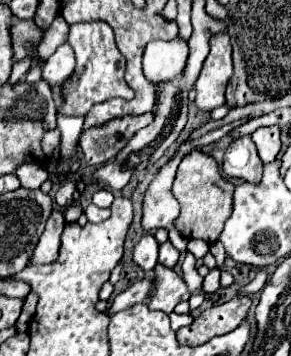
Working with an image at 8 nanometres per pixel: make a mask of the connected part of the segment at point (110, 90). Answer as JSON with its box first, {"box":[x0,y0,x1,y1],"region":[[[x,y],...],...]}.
{"box":[58,21,134,117],"region":[[[90,21],[90,23],[74,23],[70,25],[70,37],[68,43],[72,45],[76,53],[76,67],[72,75],[60,85],[60,97],[62,105],[58,109],[60,115],[78,115],[86,117],[86,113],[92,109],[92,105],[108,101],[112,97],[124,97],[132,99],[134,91],[124,79],[126,71],[126,59],[120,53],[114,31],[104,21]]]}

